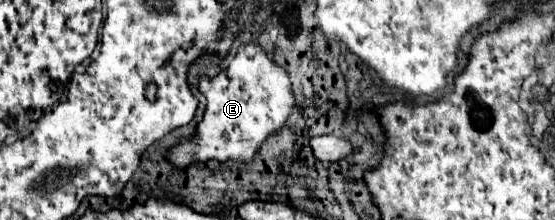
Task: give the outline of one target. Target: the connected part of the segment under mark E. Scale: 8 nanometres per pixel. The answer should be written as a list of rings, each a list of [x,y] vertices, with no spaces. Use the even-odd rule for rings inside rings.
[[[257,44],[241,46],[229,68],[213,80],[203,78],[199,90],[207,98],[207,110],[191,140],[181,140],[171,150],[171,162],[183,170],[191,162],[239,160],[249,162],[269,134],[279,130],[295,108],[289,74],[279,68]]]

